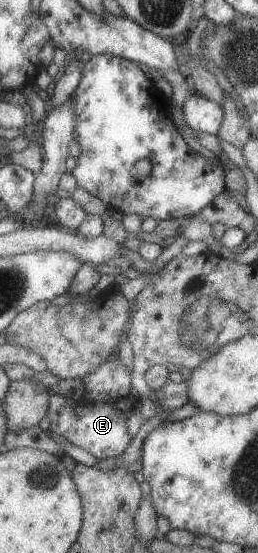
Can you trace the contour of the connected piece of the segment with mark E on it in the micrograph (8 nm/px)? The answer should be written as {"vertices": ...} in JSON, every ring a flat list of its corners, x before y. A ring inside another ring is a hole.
{"vertices":[[119,359,105,360,91,374,79,379,60,379,53,387,47,388,47,403,49,406,47,408,47,417,50,421,48,430,54,432,54,434,60,434,74,446,79,446,82,450,86,450,96,460,120,456,132,438,125,425,126,417,132,413,128,410,130,408,130,402,128,402,130,388,132,388,131,375,122,366]]}

